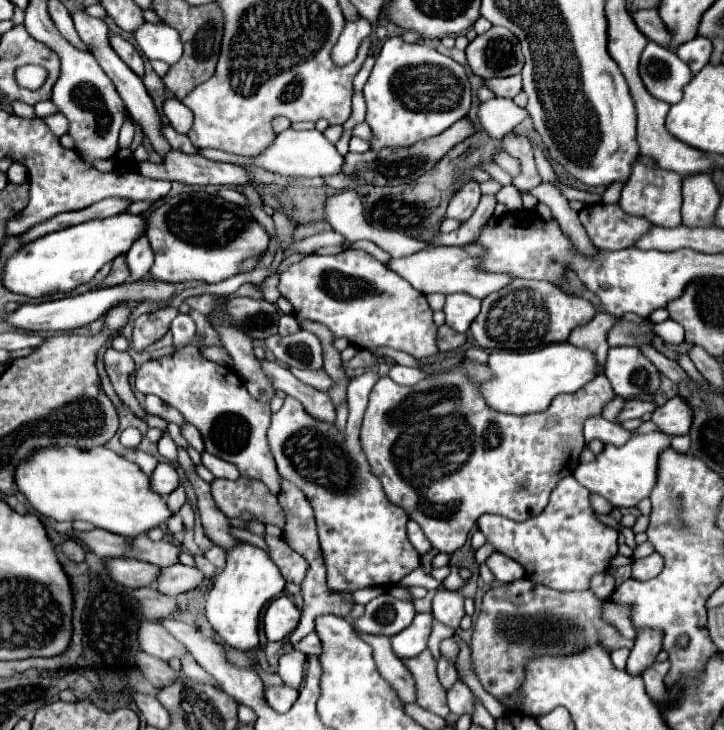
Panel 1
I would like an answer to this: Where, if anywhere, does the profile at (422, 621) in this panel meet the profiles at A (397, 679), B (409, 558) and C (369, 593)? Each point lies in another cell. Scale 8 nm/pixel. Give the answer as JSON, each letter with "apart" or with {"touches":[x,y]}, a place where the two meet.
{"A":{"touches":[393,651]},"B":"apart","C":"apart"}

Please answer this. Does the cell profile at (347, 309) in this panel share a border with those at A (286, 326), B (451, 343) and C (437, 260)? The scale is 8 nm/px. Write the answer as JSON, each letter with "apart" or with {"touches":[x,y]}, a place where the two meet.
{"A":{"touches":[296,318]},"B":{"touches":[436,339]},"C":{"touches":[405,280]}}

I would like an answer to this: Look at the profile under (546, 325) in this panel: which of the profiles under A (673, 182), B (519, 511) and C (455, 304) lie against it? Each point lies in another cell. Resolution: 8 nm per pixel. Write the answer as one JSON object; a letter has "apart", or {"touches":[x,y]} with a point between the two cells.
{"A":"apart","B":{"touches":[580,326]},"C":{"touches":[475,317]}}

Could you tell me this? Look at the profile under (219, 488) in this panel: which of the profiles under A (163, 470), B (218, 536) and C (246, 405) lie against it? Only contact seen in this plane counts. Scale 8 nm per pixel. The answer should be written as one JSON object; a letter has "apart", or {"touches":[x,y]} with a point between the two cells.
{"A":"apart","B":{"touches":[215,503]},"C":{"touches":[260,481]}}

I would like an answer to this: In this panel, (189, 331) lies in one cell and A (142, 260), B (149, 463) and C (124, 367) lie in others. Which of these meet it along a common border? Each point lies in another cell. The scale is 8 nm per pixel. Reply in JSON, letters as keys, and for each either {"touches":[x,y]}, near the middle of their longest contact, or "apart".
{"A":"apart","B":"apart","C":"apart"}

